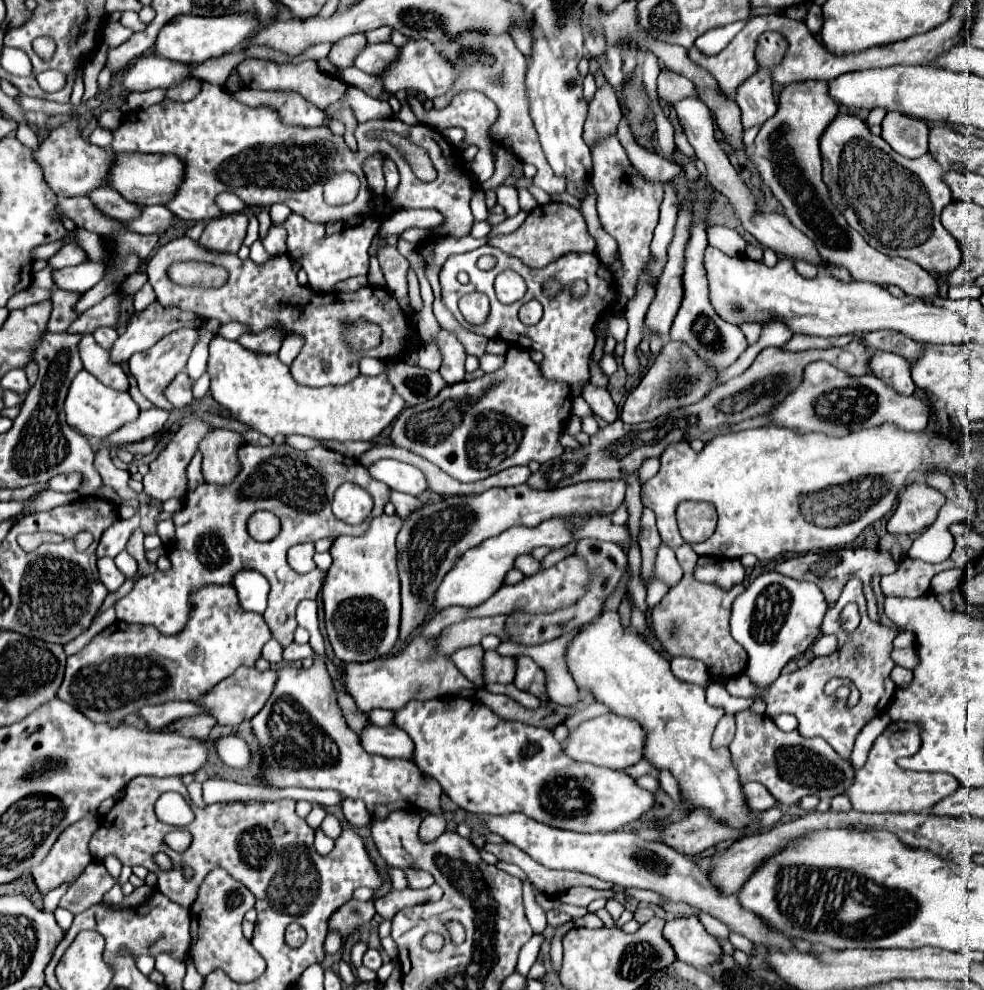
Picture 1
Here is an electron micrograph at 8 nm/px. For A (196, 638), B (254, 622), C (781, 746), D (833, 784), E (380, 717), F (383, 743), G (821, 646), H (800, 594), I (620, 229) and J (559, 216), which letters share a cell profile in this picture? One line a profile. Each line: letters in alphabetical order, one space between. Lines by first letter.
A B
C D
E
F
G
H
I
J

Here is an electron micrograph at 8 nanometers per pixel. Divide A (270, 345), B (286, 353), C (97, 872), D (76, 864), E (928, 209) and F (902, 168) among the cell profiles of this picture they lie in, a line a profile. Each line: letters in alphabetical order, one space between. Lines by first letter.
A
B
C
D
E F

